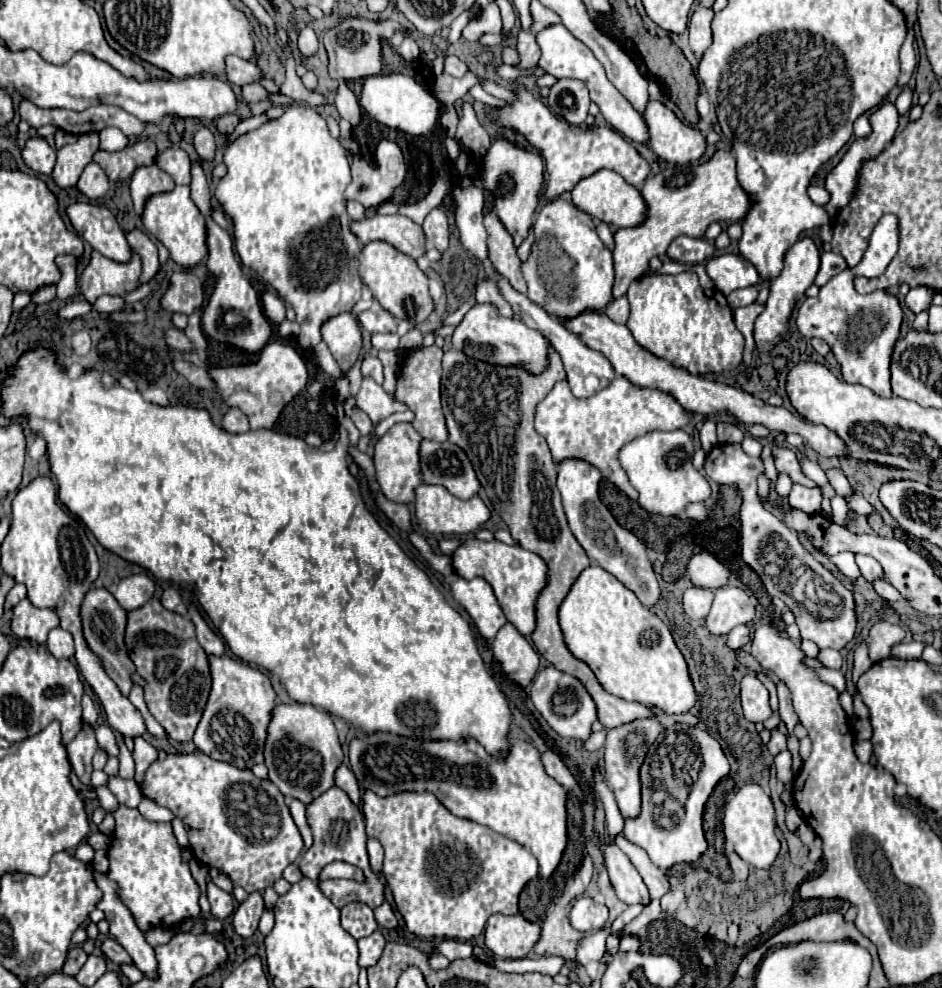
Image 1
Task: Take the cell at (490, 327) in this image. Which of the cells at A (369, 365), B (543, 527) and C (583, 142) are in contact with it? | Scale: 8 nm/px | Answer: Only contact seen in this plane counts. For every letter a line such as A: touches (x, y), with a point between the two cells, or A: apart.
A: apart
B: touches (503, 365)
C: apart

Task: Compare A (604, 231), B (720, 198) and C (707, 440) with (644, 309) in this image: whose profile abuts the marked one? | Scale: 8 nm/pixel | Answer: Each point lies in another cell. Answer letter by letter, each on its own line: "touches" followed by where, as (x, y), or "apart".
A: apart
B: touches (633, 281)
C: apart

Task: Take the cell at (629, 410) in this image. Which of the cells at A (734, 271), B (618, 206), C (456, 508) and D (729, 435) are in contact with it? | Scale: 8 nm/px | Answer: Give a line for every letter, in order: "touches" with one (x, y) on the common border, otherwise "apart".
A: apart
B: apart
C: apart
D: apart

